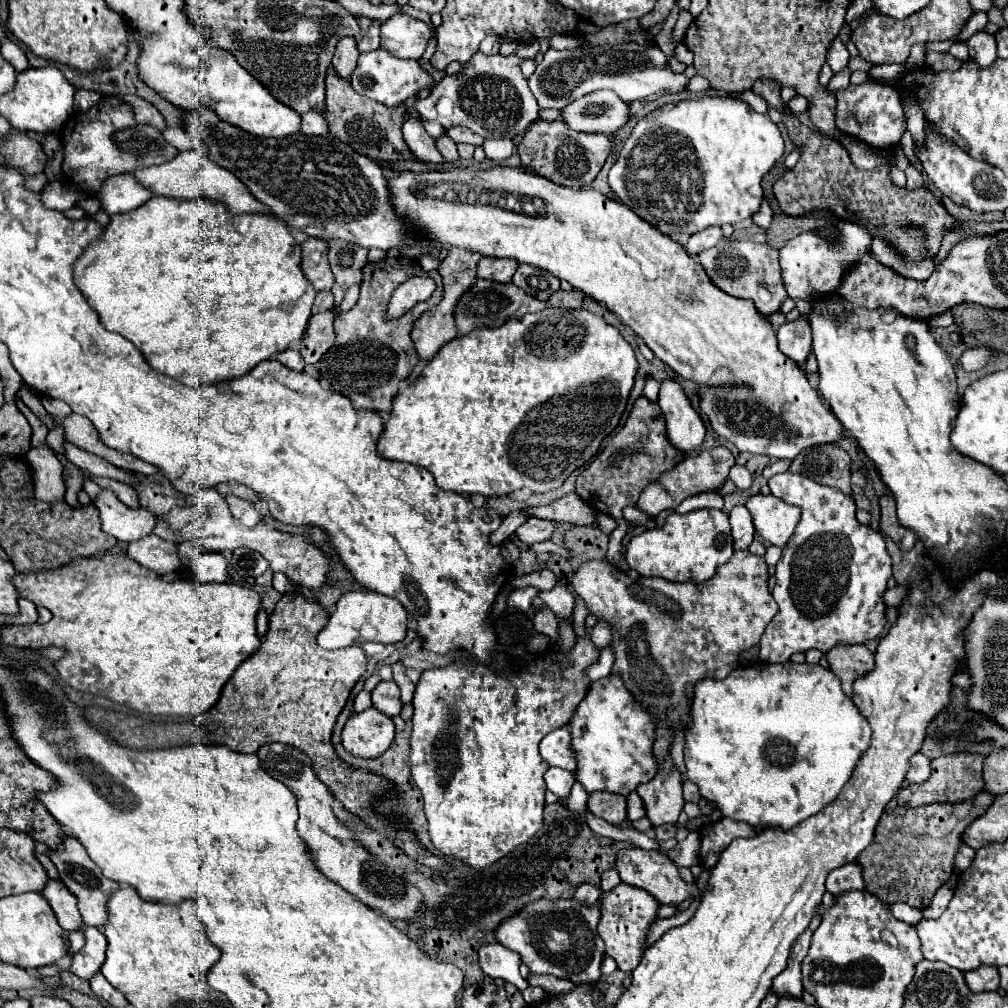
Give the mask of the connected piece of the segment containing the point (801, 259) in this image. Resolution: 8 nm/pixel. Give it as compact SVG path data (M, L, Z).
M841 220L838 225L839 234L843 236L841 240L837 240L837 244L829 246L825 244L823 238L811 234L811 232L803 232L799 236L795 236L793 240L789 240L781 252L779 252L779 264L781 264L781 272L783 272L783 282L785 282L785 290L791 298L801 298L811 302L813 296L819 294L829 294L829 292L837 292L839 288L839 280L841 280L841 272L845 270L845 266L849 262L859 262L859 256L870 250L871 234L867 232L865 226L849 220Z

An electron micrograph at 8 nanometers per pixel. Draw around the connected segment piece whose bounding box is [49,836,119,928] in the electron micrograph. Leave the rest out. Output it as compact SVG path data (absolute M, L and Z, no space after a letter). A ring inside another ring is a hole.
M65 836L63 842L59 844L59 848L55 850L49 850L49 858L51 862L55 864L57 872L59 872L59 878L61 882L69 888L69 892L77 898L77 906L79 906L79 912L83 916L83 922L87 926L97 926L97 928L103 928L105 922L107 922L107 910L105 910L105 902L109 900L109 896L119 888L117 882L113 880L107 880L99 868L91 862L91 858L87 856L83 844L73 838L73 836Z

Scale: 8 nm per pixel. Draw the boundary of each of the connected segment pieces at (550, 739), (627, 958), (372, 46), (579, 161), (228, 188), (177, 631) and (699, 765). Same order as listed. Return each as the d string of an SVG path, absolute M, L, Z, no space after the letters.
M559 728L559 730L553 730L551 734L547 734L539 744L539 752L549 766L565 768L569 772L575 770L577 758L575 758L573 746L571 746L569 728Z
M621 882L617 888L611 892L605 892L603 898L599 900L599 910L601 910L601 920L599 920L599 936L605 942L605 952L617 962L619 970L625 974L631 974L645 952L645 940L649 936L649 928L653 922L657 922L657 910L659 902L647 894L643 888L633 888L631 884Z
M373 20L366 36L357 42L357 48L360 52L370 52L380 48L380 27L382 22Z
M537 120L529 124L527 132L521 138L521 144L517 146L517 154L521 158L521 164L529 170L553 180L555 184L567 186L567 188L587 188L599 170L603 168L607 156L611 150L611 142L605 134L589 134L589 132L575 132L565 122L547 122Z
M193 148L193 150L179 152L173 160L167 160L167 162L157 164L157 166L137 168L133 172L133 176L139 184L143 184L147 190L151 190L157 196L173 196L173 198L183 198L183 200L209 198L209 200L225 202L233 214L267 212L263 208L263 204L255 202L255 198L247 192L247 186L235 174L231 174L225 168L211 162L203 148Z
M107 554L105 560L95 560L95 558L79 558L77 562L59 568L57 572L37 572L37 574L19 574L13 580L17 592L21 598L31 600L35 606L43 606L51 610L53 620L47 624L27 624L27 626L7 626L3 628L3 642L13 644L13 646L61 646L67 650L67 656L57 660L55 668L57 674L63 682L73 686L75 690L81 692L91 692L91 694L101 694L107 696L109 700L117 704L127 704L131 710L143 712L143 714L165 714L165 716L189 716L203 714L207 712L217 700L219 694L225 686L225 682L233 676L233 672L243 664L257 648L259 648L259 636L257 636L257 626L255 618L261 606L261 596L251 590L243 588L237 584L195 584L193 580L177 580L177 582L163 582L159 574L151 572L149 568L143 568L139 564L133 564L131 558L125 554Z
M793 662L757 664L757 666L749 666L749 668L737 668L725 680L701 680L695 686L695 698L693 698L691 714L693 714L693 722L689 724L687 734L685 734L687 778L699 786L699 792L705 800L719 806L723 816L739 820L739 822L747 822L755 828L761 824L761 828L791 830L801 820L805 820L807 816L825 808L825 804L827 804L825 798L835 800L835 796L839 794L839 788L843 788L843 784L849 780L859 756L867 748L869 736L871 736L871 726L869 726L867 718L859 712L859 708L853 704L853 700L841 690L839 678L829 668L823 668L819 664L807 664L807 662L805 664L793 664Z

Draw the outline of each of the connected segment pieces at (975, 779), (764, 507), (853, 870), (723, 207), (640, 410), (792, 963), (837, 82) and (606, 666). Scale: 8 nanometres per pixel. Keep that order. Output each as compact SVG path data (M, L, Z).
M959 752L959 754L947 754L947 756L939 756L931 762L931 778L923 784L909 784L905 788L901 788L897 792L897 802L901 806L925 806L925 804L955 804L955 802L965 802L975 798L983 788L983 762L985 756L983 754L967 754L967 752Z
M755 494L747 500L745 506L753 516L757 534L763 536L763 540L767 540L769 544L779 548L783 548L787 540L793 536L801 518L801 510L797 506L791 506L775 498L773 494L769 496Z
M857 862L843 864L835 870L831 870L827 876L827 892L831 892L833 896L841 896L843 892L863 890L863 888L865 888L863 868Z
M701 96L665 104L641 118L609 172L609 186L625 206L659 232L667 236L691 236L709 226L735 224L751 218L763 202L763 176L783 152L785 140L767 114L755 112L747 102L733 96Z
M639 396L633 404L633 410L631 410L627 422L619 430L619 434L615 434L609 442L605 442L605 448L601 450L601 454L597 454L593 458L593 462L587 464L579 472L575 492L591 508L605 512L605 514L611 514L617 522L617 528L609 536L611 540L609 540L607 560L613 562L623 572L629 570L629 566L621 560L621 540L629 530L627 520L623 518L623 508L635 506L641 490L647 484L653 484L655 480L659 480L661 474L665 474L667 470L675 468L683 458L685 458L685 454L681 450L677 450L667 438L667 426L665 426L663 412L661 412L659 404L651 402L645 396Z
M807 928L807 932L803 932L803 936L799 936L795 948L791 948L791 956L787 962L787 968L775 976L773 980L773 992L777 996L787 996L787 998L795 998L799 1000L803 994L803 986L801 986L801 962L809 952L811 946L811 936L813 932Z
M849 68L841 70L839 74L835 74L835 76L831 78L831 82L825 86L825 88L827 88L827 92L835 94L835 92L839 92L839 90L847 90L847 88L849 88L849 76L851 76Z
M607 646L607 648L601 650L599 660L593 662L593 664L585 670L585 674L589 676L591 682L595 682L595 680L599 680L599 678L609 676L609 674L611 674L611 666L613 666L613 656L611 656L611 648Z

